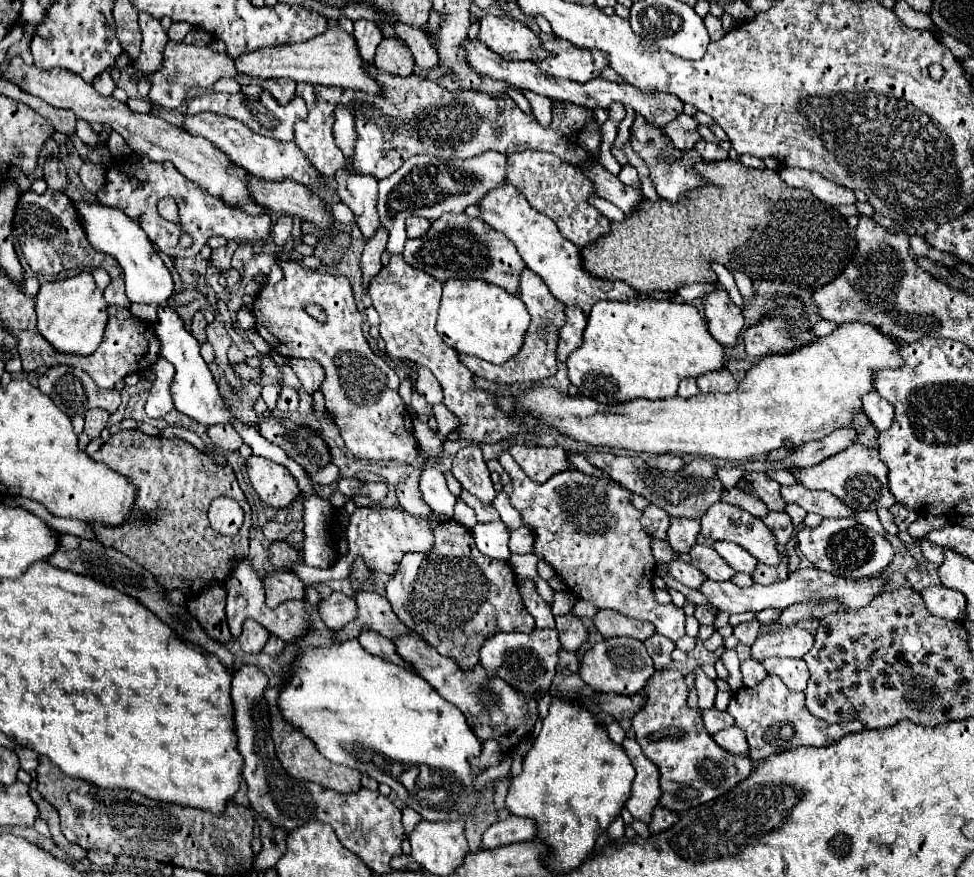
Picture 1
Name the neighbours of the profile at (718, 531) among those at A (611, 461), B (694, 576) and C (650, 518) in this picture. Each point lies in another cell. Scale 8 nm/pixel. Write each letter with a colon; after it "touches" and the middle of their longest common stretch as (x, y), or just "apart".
A: touches (708, 508)
B: apart
C: apart

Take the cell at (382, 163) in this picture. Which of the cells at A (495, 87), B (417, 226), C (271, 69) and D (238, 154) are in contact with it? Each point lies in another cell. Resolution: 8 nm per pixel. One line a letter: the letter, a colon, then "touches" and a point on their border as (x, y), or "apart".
A: touches (490, 95)
B: apart
C: touches (348, 88)
D: touches (308, 161)

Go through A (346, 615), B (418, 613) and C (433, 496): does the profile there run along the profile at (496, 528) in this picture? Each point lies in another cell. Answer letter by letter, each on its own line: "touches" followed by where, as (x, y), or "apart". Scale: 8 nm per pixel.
A: apart
B: touches (481, 552)
C: apart

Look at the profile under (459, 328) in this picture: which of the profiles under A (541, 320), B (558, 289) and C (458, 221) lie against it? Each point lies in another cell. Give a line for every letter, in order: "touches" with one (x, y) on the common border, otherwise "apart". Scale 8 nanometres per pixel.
A: touches (521, 345)
B: apart
C: touches (484, 280)

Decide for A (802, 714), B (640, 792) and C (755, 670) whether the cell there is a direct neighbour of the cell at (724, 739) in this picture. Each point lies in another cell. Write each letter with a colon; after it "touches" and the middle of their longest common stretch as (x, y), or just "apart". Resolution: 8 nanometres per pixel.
A: touches (745, 738)
B: apart
C: apart

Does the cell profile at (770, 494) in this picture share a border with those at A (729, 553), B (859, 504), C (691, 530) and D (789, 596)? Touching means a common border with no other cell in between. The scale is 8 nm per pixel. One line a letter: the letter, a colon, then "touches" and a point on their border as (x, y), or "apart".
A: apart
B: apart
C: apart
D: apart

